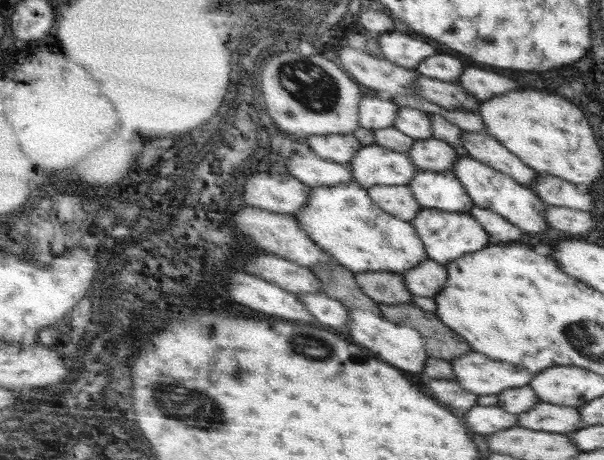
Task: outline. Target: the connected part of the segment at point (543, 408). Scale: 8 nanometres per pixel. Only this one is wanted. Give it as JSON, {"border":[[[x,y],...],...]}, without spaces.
{"border":[[[538,401],[528,411],[516,415],[516,421],[518,421],[516,427],[528,431],[546,431],[546,433],[572,433],[584,427],[584,423],[576,415],[576,409],[544,401]]]}

